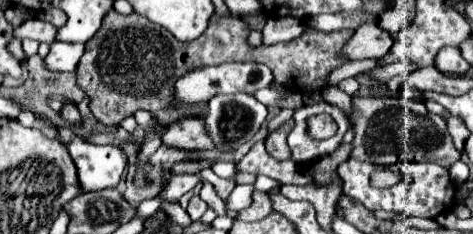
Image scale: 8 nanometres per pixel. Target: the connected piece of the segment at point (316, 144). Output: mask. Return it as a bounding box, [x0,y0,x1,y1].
[288,101,348,165]

